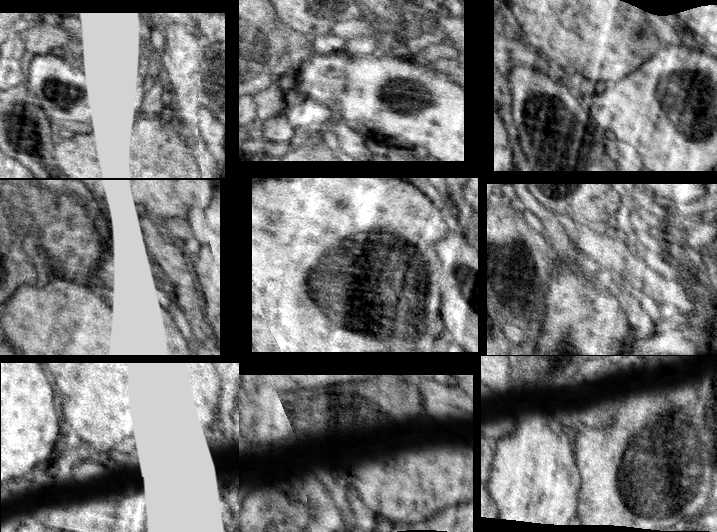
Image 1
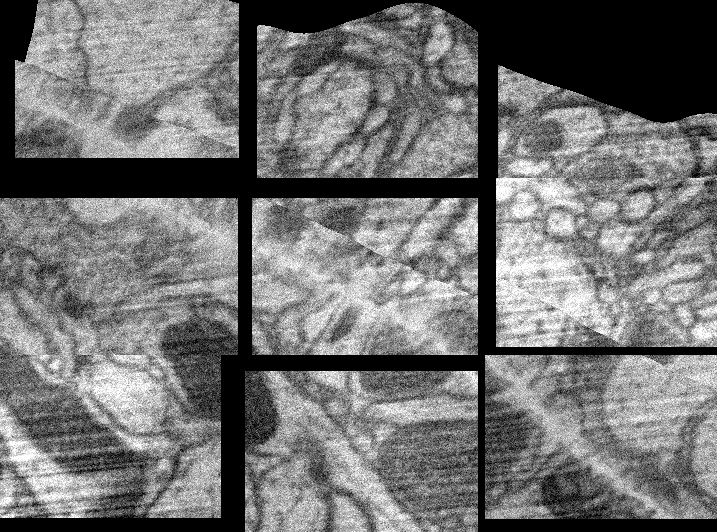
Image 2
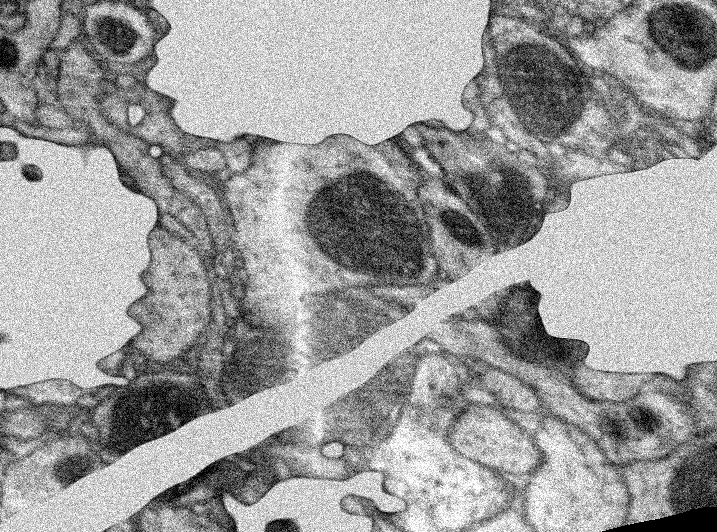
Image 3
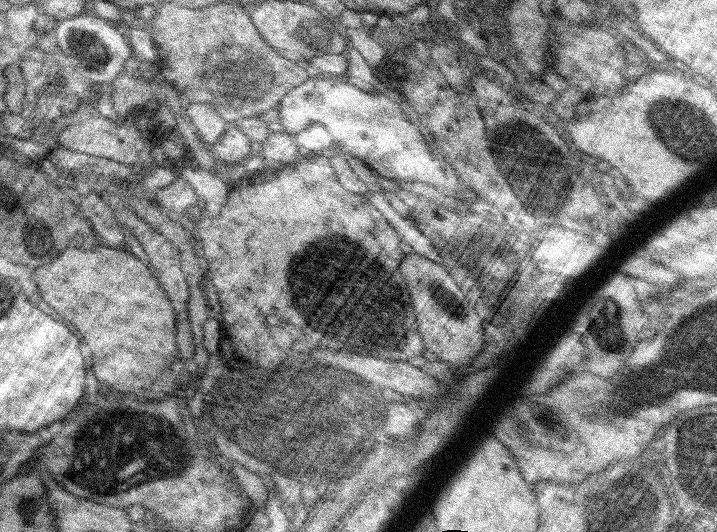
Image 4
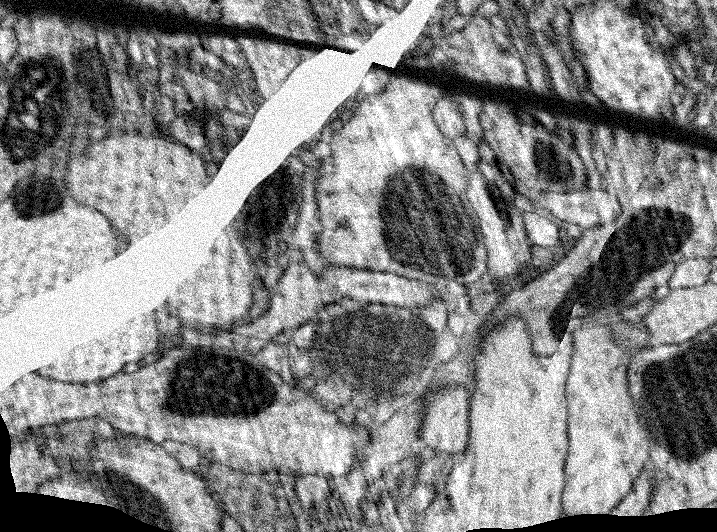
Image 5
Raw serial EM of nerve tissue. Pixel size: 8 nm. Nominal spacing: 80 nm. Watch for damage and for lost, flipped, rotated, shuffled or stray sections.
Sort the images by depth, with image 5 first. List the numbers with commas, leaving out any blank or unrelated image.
5, 2, 4, 3, 1

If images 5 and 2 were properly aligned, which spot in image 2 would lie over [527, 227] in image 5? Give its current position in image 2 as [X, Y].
[323, 327]

